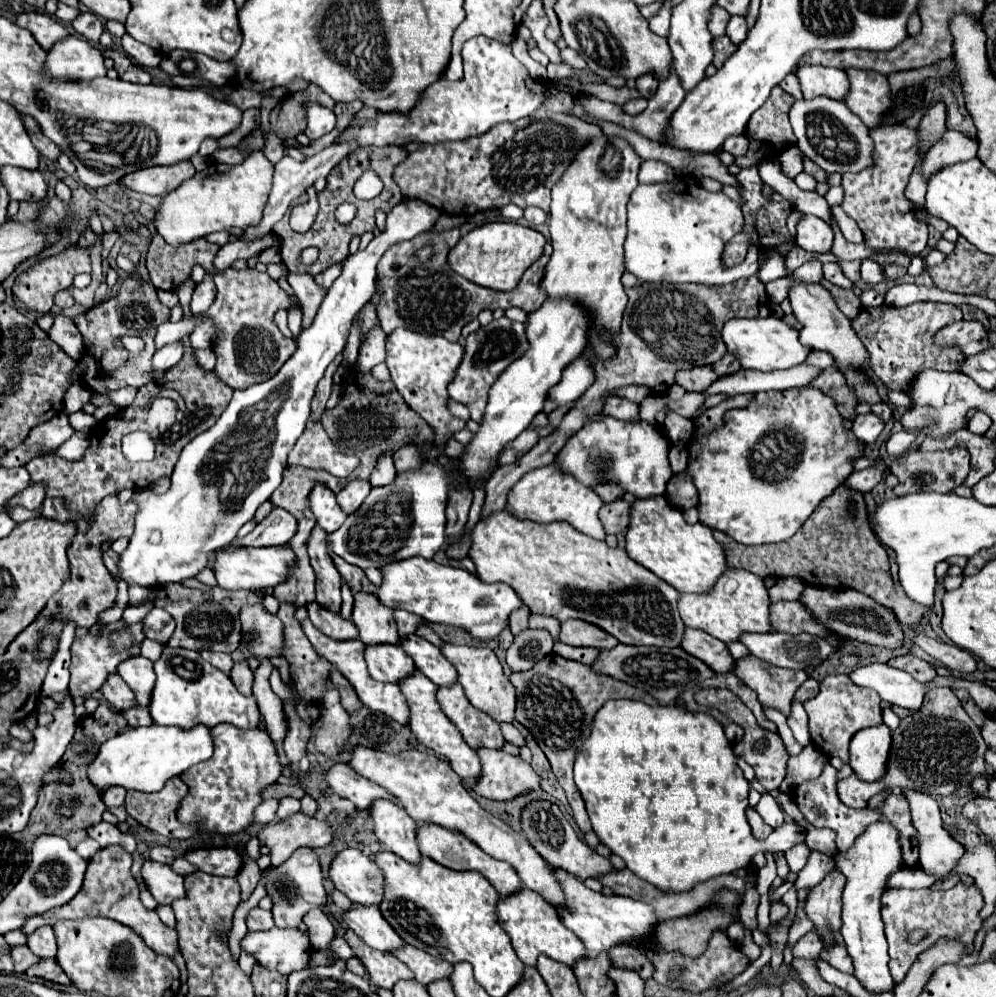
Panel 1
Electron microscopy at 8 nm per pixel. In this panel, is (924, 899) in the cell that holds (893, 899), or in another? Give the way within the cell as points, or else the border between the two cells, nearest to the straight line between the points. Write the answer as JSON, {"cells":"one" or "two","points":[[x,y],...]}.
{"cells":"one","points":[[910,895]]}

